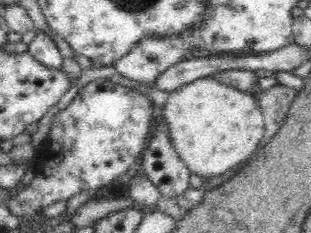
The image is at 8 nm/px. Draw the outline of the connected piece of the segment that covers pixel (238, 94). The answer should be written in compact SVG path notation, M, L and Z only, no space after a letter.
M211 76L200 78L180 86L178 90L172 90L169 94L167 105L158 115L166 121L167 128L172 138L172 145L178 152L182 162L190 169L191 174L210 178L226 174L228 170L236 168L238 164L246 162L260 146L265 136L264 117L257 103L257 94L232 88L222 84L220 80Z

